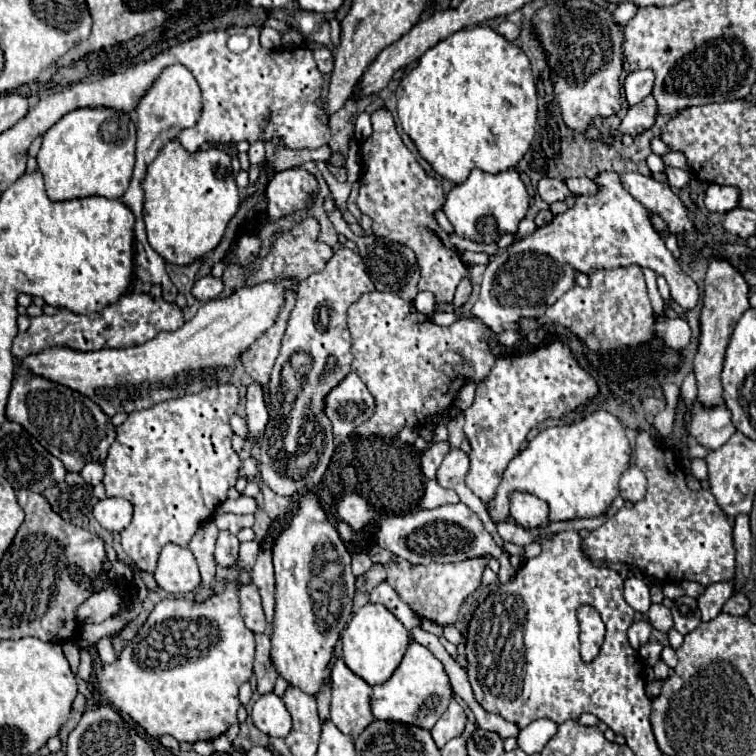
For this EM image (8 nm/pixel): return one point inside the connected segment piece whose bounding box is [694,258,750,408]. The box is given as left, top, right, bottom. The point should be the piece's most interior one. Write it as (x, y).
(726, 299)

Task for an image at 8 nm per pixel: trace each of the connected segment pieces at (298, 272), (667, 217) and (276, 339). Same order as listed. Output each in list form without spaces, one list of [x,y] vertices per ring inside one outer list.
[[[306,218],[306,220],[300,222],[300,226],[296,226],[292,232],[286,232],[286,234],[278,236],[276,242],[274,242],[272,254],[264,258],[262,266],[260,266],[256,272],[248,274],[248,278],[246,278],[244,284],[250,284],[250,286],[252,286],[252,284],[256,284],[256,282],[274,280],[274,278],[282,278],[282,276],[290,276],[290,278],[296,278],[298,282],[302,282],[302,280],[306,280],[310,274],[320,272],[320,270],[326,266],[326,262],[332,258],[334,250],[332,250],[328,244],[320,244],[320,242],[316,240],[318,232],[320,232],[318,222],[316,222],[314,218]]]
[[[624,172],[622,174],[622,184],[632,194],[632,198],[636,198],[648,210],[648,216],[660,216],[666,222],[666,230],[662,232],[662,236],[666,236],[666,234],[676,234],[678,236],[678,234],[688,234],[688,232],[694,230],[694,224],[688,218],[688,208],[670,190],[668,184],[660,184],[654,178],[644,176],[644,174],[638,174],[638,172]]]
[[[290,292],[286,294],[286,302],[284,302],[284,308],[276,320],[276,324],[266,330],[242,356],[242,364],[246,368],[246,372],[256,380],[260,382],[262,386],[268,384],[270,380],[270,374],[272,374],[272,366],[276,362],[276,356],[280,352],[280,342],[282,342],[282,336],[286,332],[286,324],[288,324],[288,318],[290,318],[290,312],[294,308],[294,298],[296,294]]]

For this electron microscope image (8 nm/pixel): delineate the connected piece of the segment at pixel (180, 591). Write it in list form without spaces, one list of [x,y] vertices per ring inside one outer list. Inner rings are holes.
[[[166,544],[154,570],[158,586],[170,594],[184,596],[200,584],[200,572],[194,554],[178,544]]]

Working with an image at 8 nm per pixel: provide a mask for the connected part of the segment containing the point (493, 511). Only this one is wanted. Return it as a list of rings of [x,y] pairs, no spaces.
[[[598,410],[586,416],[580,422],[568,424],[568,426],[556,426],[542,430],[518,456],[514,456],[502,476],[502,482],[498,486],[496,496],[486,504],[488,514],[492,522],[504,522],[506,520],[506,502],[510,500],[510,494],[520,490],[534,494],[548,502],[550,506],[550,522],[558,520],[574,520],[574,518],[594,518],[608,510],[612,500],[618,496],[618,480],[626,472],[626,466],[630,465],[632,449],[629,440],[624,434],[624,426],[616,416],[610,412]]]

